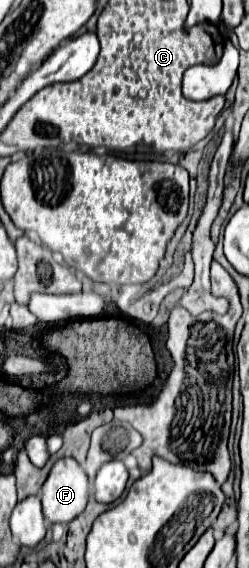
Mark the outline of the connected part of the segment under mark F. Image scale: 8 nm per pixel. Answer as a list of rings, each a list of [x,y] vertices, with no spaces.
[[[60,458],[40,490],[44,518],[50,524],[74,520],[88,504],[88,486],[88,476],[80,462]]]

